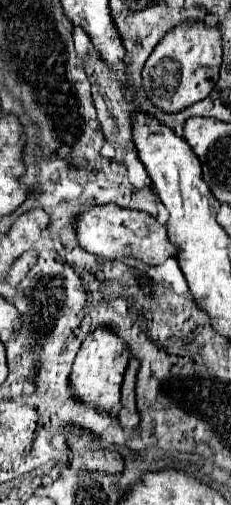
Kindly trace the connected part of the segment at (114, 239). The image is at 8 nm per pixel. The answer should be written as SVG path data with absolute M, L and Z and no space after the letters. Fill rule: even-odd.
M114 203L110 205L94 205L90 209L84 209L82 213L74 215L74 229L76 229L76 239L78 245L94 255L102 255L108 259L116 259L122 255L130 255L130 257L138 257L144 263L150 265L160 265L166 261L166 257L174 257L176 249L168 243L166 237L166 227L162 227L156 219L152 219L150 215L142 213L142 211L134 211L134 209L124 209L118 207ZM136 225L144 225L146 233L140 235Z

